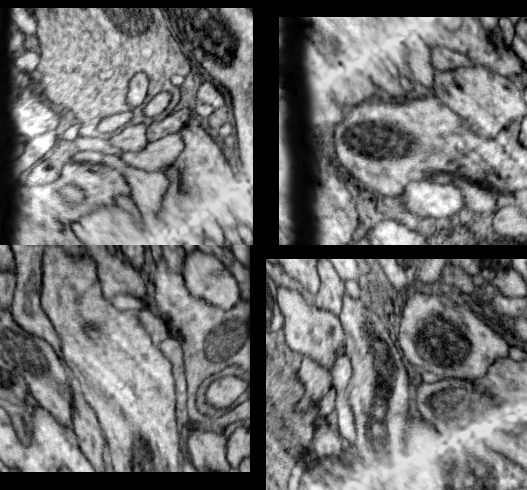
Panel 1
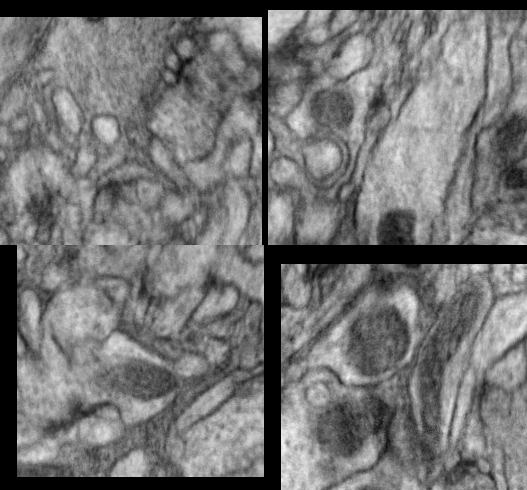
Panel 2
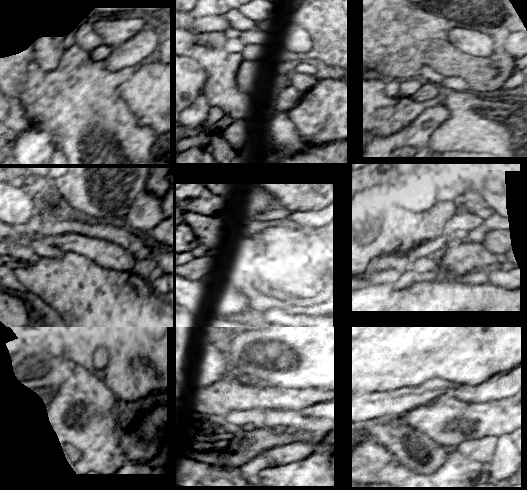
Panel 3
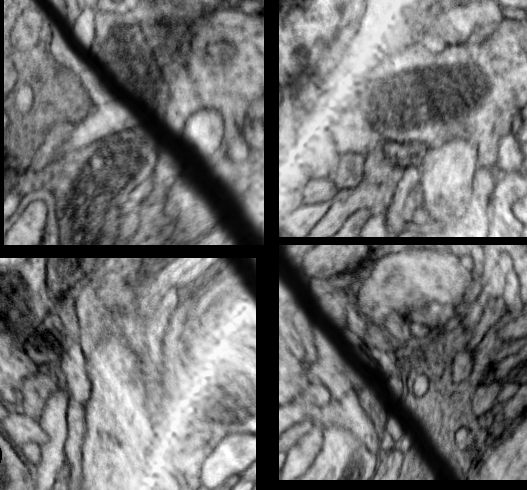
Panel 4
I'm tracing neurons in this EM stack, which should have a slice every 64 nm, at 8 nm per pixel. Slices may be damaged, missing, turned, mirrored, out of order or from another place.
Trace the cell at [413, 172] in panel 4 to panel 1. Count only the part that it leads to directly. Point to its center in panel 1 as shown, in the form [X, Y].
[447, 59]

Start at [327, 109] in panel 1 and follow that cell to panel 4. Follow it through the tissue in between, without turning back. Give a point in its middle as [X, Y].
[354, 133]

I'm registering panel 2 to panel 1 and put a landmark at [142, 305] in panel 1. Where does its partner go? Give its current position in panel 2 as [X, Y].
[410, 76]

